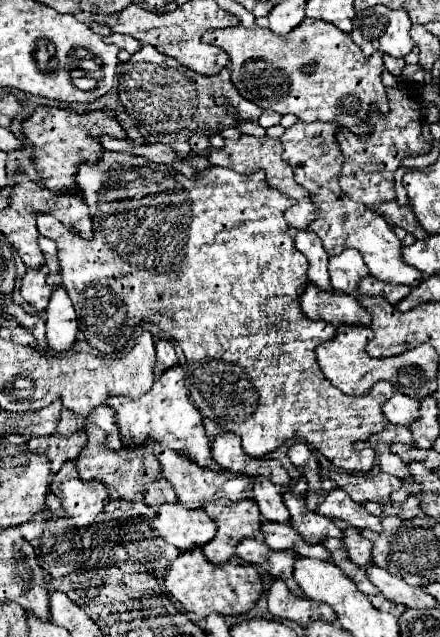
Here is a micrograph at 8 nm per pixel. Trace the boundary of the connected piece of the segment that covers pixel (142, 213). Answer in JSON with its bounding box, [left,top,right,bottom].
[37,152,395,472]

